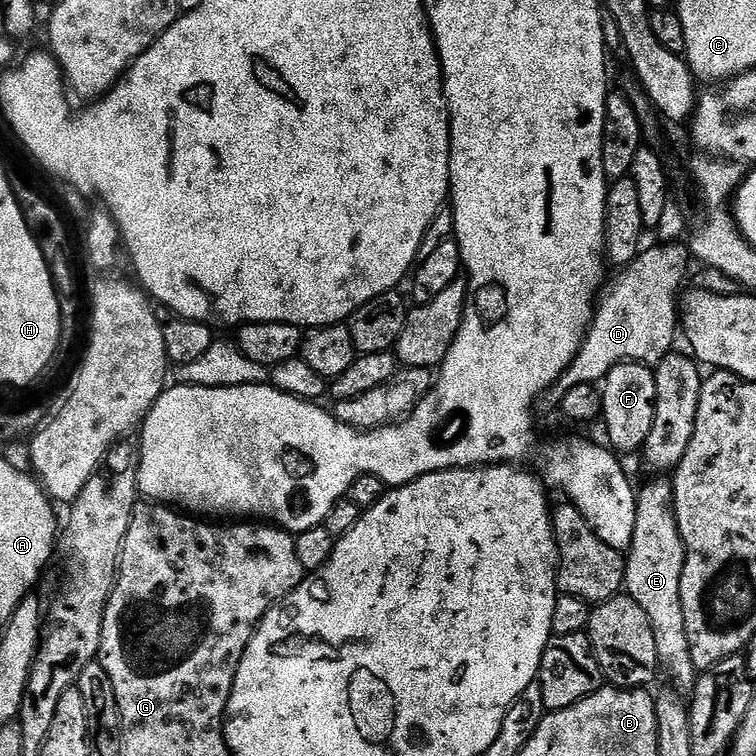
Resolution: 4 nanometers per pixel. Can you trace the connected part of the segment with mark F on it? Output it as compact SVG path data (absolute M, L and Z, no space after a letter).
M620 363L606 374L602 381L602 423L614 451L639 453L643 449L650 426L654 426L655 397L656 374L645 364Z

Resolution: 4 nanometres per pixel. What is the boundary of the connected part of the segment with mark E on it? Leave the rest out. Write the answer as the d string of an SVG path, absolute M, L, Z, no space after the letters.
M656 478L653 484L642 487L636 494L636 517L634 518L634 538L630 542L626 553L626 567L624 570L624 588L627 595L634 598L634 602L638 602L638 606L642 606L642 610L646 610L646 618L650 618L650 630L654 630L654 642L658 646L658 658L660 659L660 668L669 676L671 687L675 688L681 694L691 693L693 686L696 685L698 670L694 666L694 658L690 658L690 638L686 634L686 614L682 614L682 570L686 562L686 554L684 553L684 543L680 537L678 530L678 522L676 521L676 511L672 509L672 481L668 478Z

